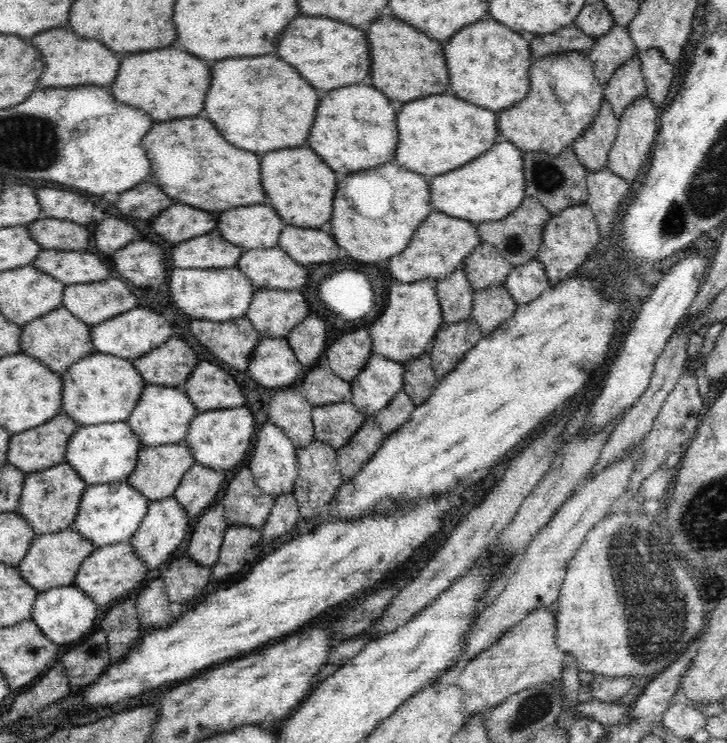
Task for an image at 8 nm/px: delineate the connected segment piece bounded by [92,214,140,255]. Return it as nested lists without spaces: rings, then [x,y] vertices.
[[[106,216],[106,220],[102,220],[97,225],[94,233],[94,244],[102,255],[111,255],[112,252],[124,248],[130,244],[140,232],[128,224],[128,222],[114,216]]]

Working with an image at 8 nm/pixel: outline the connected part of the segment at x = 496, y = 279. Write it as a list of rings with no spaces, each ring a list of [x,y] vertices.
[[[487,242],[476,246],[463,259],[462,266],[466,276],[475,290],[484,290],[492,284],[502,284],[513,266],[498,252],[498,249]]]

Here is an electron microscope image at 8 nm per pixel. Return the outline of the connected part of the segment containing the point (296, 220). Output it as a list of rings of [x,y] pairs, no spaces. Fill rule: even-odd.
[[[310,148],[276,150],[262,156],[262,180],[266,201],[287,225],[319,229],[332,220],[332,204],[338,188],[332,168]]]

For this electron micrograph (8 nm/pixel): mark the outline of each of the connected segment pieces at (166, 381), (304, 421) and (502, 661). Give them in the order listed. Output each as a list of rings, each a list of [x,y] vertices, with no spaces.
[[[170,337],[158,348],[152,348],[146,354],[131,359],[131,361],[147,384],[181,387],[188,381],[188,376],[192,374],[192,370],[196,368],[200,360],[198,360],[198,354],[184,340]]]
[[[299,388],[278,390],[268,410],[268,423],[278,426],[290,437],[294,447],[306,449],[314,442],[315,427],[312,419],[313,406]]]
[[[542,606],[530,612],[512,626],[492,648],[478,653],[472,658],[460,674],[457,685],[465,690],[462,712],[470,718],[478,712],[487,713],[490,709],[502,704],[512,694],[518,694],[524,688],[532,688],[536,684],[551,684],[559,688],[564,696],[563,676],[565,652],[556,645],[556,617],[551,607]]]

